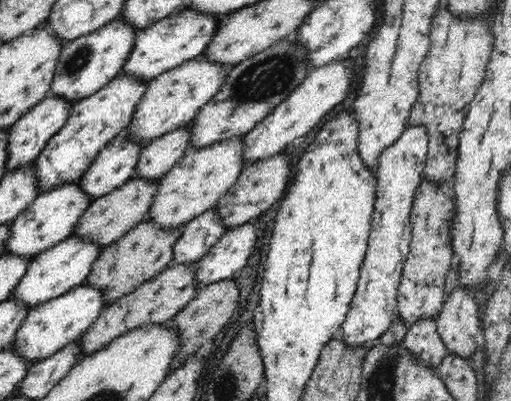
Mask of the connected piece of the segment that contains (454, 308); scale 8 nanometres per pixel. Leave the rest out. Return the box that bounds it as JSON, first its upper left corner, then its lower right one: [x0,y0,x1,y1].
[436,286,483,360]

